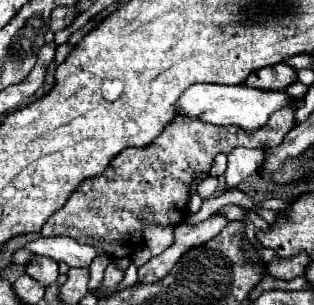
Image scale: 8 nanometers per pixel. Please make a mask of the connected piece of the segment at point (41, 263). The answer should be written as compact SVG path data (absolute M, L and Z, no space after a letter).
M35 256L25 270L31 278L37 278L37 282L41 282L41 286L55 284L55 280L59 276L57 262L51 258L45 258L45 256Z

